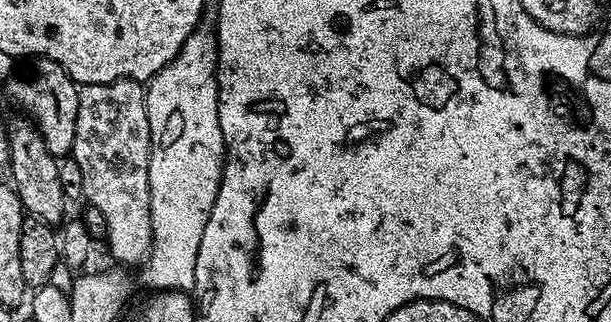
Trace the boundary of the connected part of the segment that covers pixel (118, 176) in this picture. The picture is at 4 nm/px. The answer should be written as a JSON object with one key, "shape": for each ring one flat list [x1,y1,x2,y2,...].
{"shape":[[120,79,110,83,87,83,78,90,77,100,79,109,77,110,77,120,75,121,75,141,71,152,72,159,79,165,79,170,83,175,83,199,86,204,103,213,107,217,107,233,105,239,109,243,109,251,118,259,121,265,140,265,144,263,146,255,149,254,150,247,153,246,153,234,151,233,151,185,149,184,149,150,151,149,151,129,147,121,147,101,145,100,144,82,135,79]]}

